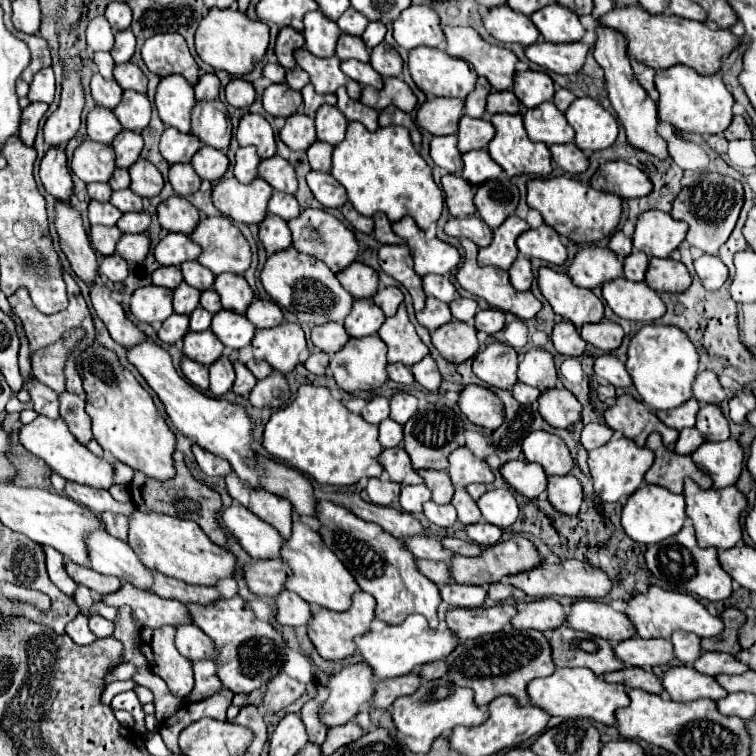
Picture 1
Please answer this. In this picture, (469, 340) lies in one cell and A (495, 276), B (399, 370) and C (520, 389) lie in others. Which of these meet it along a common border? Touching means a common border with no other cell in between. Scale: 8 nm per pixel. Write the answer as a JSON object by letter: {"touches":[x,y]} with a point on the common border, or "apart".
{"A":"apart","B":"apart","C":"apart"}

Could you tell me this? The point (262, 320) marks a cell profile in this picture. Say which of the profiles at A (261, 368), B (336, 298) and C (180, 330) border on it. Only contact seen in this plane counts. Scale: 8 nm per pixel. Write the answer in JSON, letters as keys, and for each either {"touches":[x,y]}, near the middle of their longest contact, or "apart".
{"A":"apart","B":{"touches":[276,303]},"C":"apart"}

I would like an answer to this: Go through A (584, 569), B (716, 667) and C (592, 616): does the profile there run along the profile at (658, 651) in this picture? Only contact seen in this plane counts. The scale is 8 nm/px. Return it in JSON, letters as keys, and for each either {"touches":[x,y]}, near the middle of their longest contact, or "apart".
{"A":"apart","B":"apart","C":{"touches":[624,639]}}

